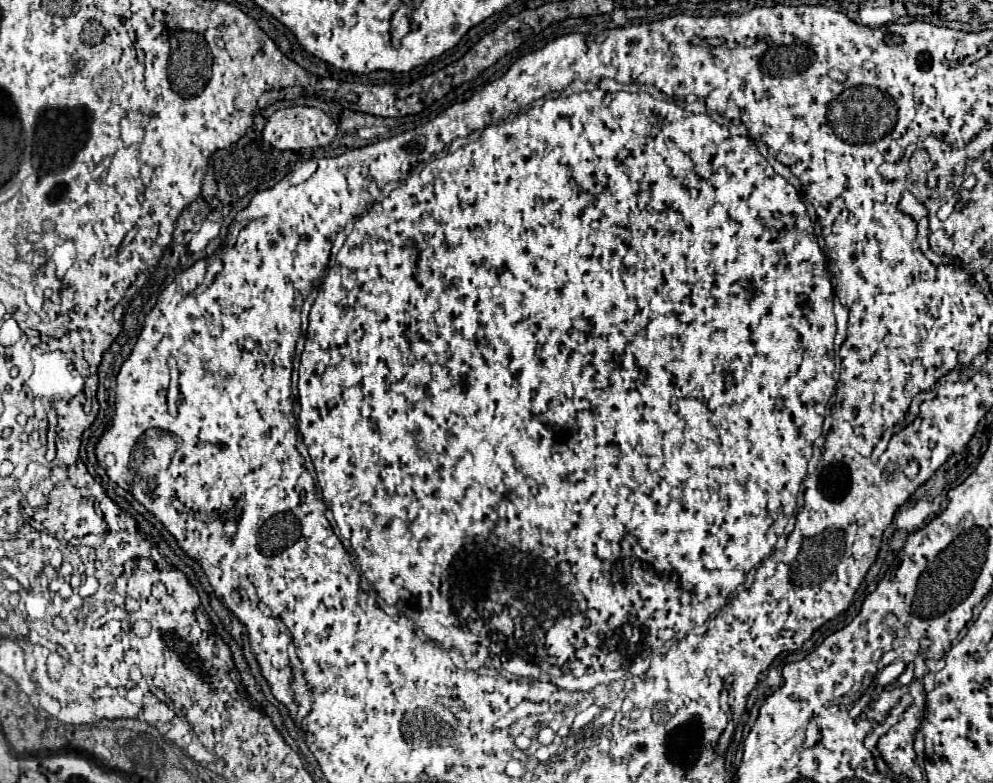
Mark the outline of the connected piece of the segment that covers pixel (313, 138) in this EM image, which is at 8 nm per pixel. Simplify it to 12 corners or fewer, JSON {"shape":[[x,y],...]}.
{"shape":[[321,109],[275,111],[263,131],[277,151],[327,147],[337,133]]}

